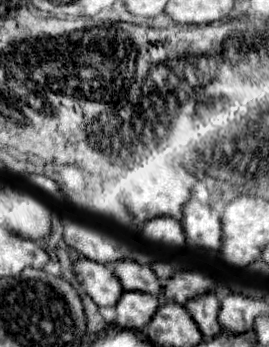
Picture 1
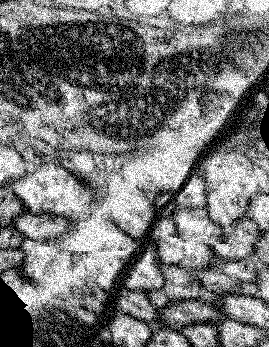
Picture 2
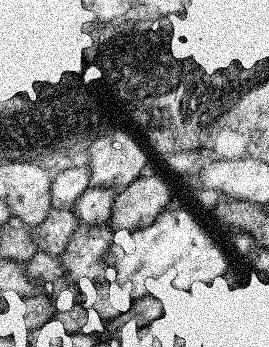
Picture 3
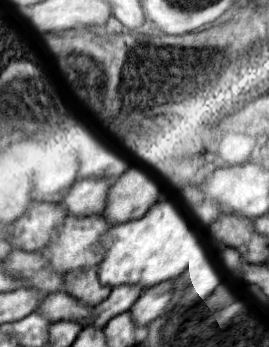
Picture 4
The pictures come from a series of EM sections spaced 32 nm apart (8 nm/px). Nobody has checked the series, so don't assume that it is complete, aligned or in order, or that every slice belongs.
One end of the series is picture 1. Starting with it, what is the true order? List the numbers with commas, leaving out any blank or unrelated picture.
1, 2, 4, 3

